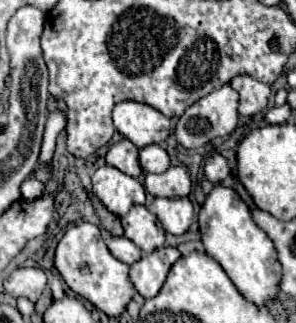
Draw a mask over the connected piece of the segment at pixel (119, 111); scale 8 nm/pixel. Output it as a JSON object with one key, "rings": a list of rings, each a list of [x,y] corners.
{"rings":[[[138,101],[116,103],[114,127],[138,149],[152,143],[164,143],[170,135],[170,119],[158,109]]]}

